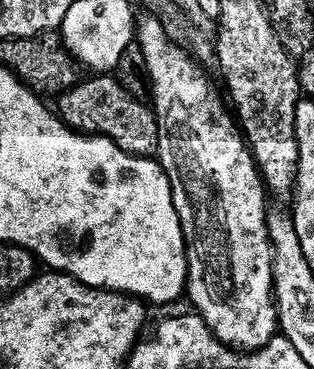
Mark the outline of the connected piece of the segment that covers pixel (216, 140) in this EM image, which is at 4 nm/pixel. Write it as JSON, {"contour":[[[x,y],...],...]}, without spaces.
{"contour":[[[148,16],[144,21],[139,21],[138,24],[138,42],[142,46],[142,54],[146,54],[146,68],[150,70],[150,78],[152,79],[152,87],[150,89],[150,104],[154,109],[156,114],[156,121],[158,122],[158,146],[156,147],[155,155],[158,157],[158,163],[160,165],[160,169],[164,171],[166,174],[166,178],[170,182],[170,190],[172,191],[172,201],[174,202],[174,210],[178,214],[178,218],[180,219],[180,225],[182,226],[182,234],[184,235],[184,253],[186,254],[186,258],[188,259],[188,282],[186,285],[186,296],[187,299],[192,299],[192,304],[194,307],[195,315],[198,315],[203,318],[206,322],[206,326],[208,329],[214,333],[216,337],[219,338],[224,344],[228,345],[229,348],[233,350],[255,350],[257,348],[261,348],[264,344],[268,343],[269,340],[272,339],[273,336],[277,335],[278,325],[276,323],[276,306],[274,303],[274,297],[272,295],[272,242],[268,238],[268,212],[266,211],[266,207],[264,208],[264,196],[266,197],[266,190],[262,185],[262,181],[260,179],[259,173],[256,171],[255,161],[252,159],[252,153],[249,152],[248,147],[246,145],[246,141],[237,125],[233,122],[233,119],[227,116],[224,113],[224,104],[225,101],[222,99],[220,101],[220,96],[218,93],[212,89],[212,84],[208,81],[208,76],[203,72],[201,65],[197,63],[195,59],[191,55],[188,56],[183,52],[182,49],[179,48],[178,45],[172,44],[171,40],[168,38],[168,32],[164,29],[163,24],[155,20],[154,17]]]}

